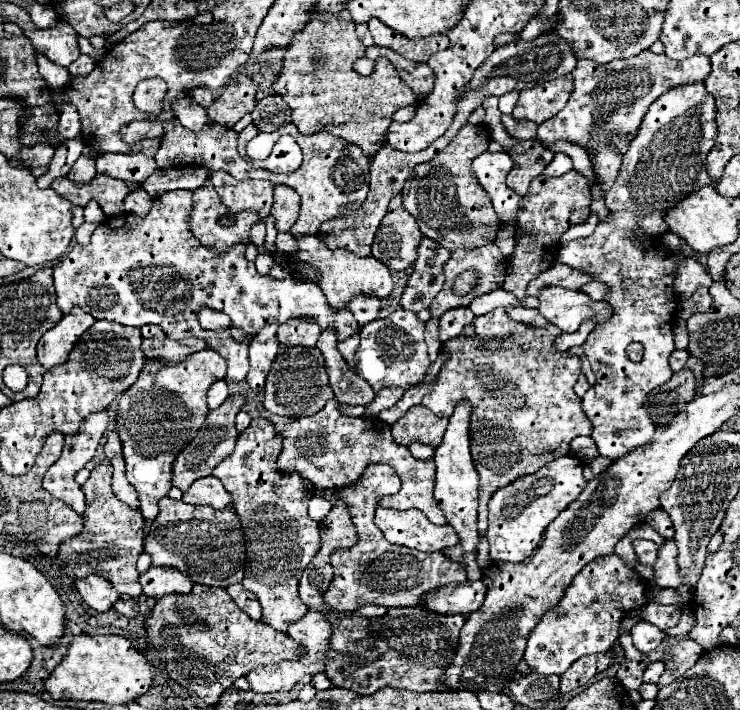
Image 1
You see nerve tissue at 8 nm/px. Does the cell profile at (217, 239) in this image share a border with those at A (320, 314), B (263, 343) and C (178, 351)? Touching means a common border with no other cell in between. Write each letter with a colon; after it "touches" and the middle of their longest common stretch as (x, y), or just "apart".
A: touches (199, 239)
B: apart
C: apart

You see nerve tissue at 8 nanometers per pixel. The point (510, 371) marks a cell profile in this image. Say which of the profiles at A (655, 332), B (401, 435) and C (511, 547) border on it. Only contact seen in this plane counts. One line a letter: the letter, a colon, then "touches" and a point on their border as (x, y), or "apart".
A: touches (587, 416)
B: touches (433, 411)
C: touches (514, 480)

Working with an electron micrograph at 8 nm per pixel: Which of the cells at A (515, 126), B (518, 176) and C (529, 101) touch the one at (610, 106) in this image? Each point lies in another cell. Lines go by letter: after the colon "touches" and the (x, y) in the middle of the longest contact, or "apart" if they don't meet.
A: touches (536, 131)
B: touches (540, 143)
C: touches (564, 102)

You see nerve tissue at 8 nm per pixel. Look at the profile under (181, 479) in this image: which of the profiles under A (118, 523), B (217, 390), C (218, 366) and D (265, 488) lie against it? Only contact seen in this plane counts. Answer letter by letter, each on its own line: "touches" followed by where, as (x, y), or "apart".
A: apart
B: touches (221, 404)
C: touches (185, 446)
D: touches (227, 455)

